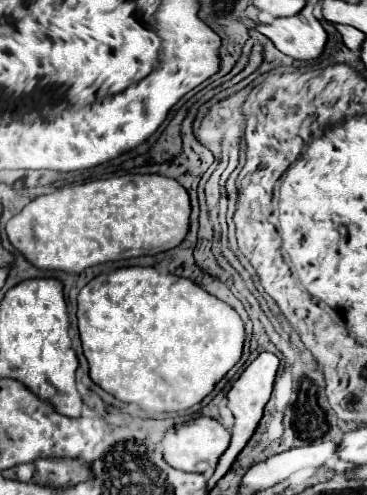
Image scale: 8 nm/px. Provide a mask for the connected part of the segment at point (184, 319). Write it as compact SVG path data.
M129 266L129 268L119 268L111 274L99 274L95 276L77 296L79 302L79 310L77 310L77 326L79 326L79 338L81 338L81 348L83 354L89 362L89 372L91 372L91 380L95 384L99 384L105 392L109 392L111 396L115 396L121 402L135 402L139 404L143 410L147 412L179 412L179 410L187 410L195 404L199 404L213 388L215 384L239 362L241 358L241 350L243 350L243 340L245 340L245 328L243 328L243 320L239 318L239 314L225 302L221 302L219 298L205 294L205 290L201 286L197 286L193 280L185 280L181 276L169 274L169 272L157 272L155 268L143 268L143 266Z

